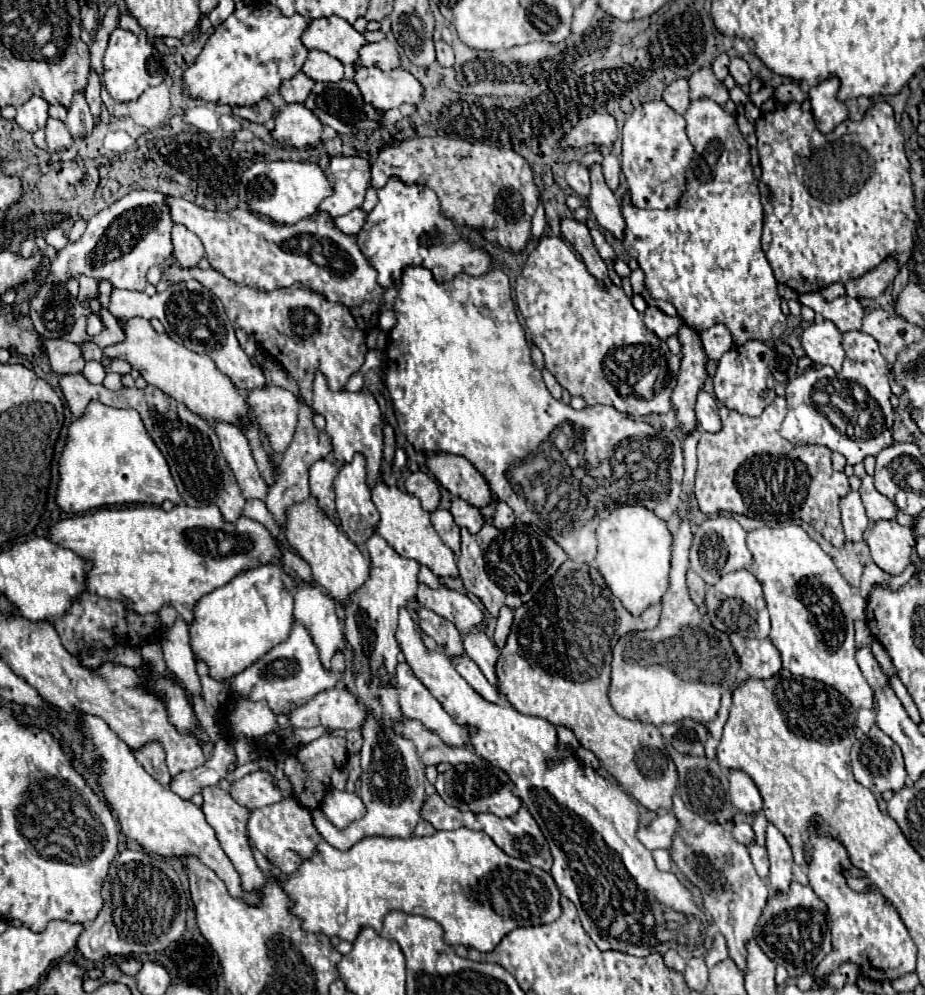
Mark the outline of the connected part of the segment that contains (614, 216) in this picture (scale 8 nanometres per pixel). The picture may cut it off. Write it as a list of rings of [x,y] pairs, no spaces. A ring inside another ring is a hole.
[[[593,164],[589,170],[591,170],[591,194],[589,194],[591,212],[595,214],[599,226],[613,232],[615,238],[621,240],[623,238],[623,216],[621,216],[619,202],[615,200],[613,192],[605,184],[601,164]]]

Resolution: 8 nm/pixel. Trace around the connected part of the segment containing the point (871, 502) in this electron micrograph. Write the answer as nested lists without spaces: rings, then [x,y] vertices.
[[[865,476],[863,482],[861,482],[861,500],[863,500],[863,506],[867,510],[867,516],[871,522],[875,520],[893,520],[899,512],[899,508],[893,504],[893,500],[889,500],[887,496],[879,494],[873,486],[873,476]]]

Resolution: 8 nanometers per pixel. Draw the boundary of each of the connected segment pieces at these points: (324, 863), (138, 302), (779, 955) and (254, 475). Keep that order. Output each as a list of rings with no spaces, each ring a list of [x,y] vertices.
[[[467,828],[449,832],[441,830],[429,838],[411,836],[405,840],[371,836],[357,842],[347,852],[341,852],[323,840],[319,842],[317,854],[311,860],[303,862],[295,874],[283,876],[283,888],[293,900],[291,910],[303,920],[303,930],[339,936],[347,942],[353,942],[361,928],[373,928],[381,932],[383,916],[391,910],[403,910],[407,914],[425,916],[441,924],[445,930],[445,942],[451,946],[493,952],[511,930],[519,926],[551,924],[561,916],[561,892],[549,872],[533,868],[525,860],[507,856],[485,832]]]
[[[197,280],[171,284],[163,294],[155,294],[151,298],[143,292],[113,288],[111,302],[109,302],[109,312],[115,316],[119,326],[121,326],[121,320],[131,320],[133,316],[139,316],[139,318],[145,318],[145,320],[151,320],[151,318],[161,320],[161,324],[165,326],[165,332],[173,340],[185,344],[193,352],[207,354],[215,362],[215,366],[225,376],[229,376],[233,380],[233,384],[239,390],[259,388],[267,382],[265,374],[259,368],[253,368],[251,358],[241,350],[241,346],[235,338],[235,330],[227,320],[227,314],[223,310],[221,300],[217,300],[217,296],[213,296],[213,292],[209,292]]]
[[[791,882],[789,892],[771,892],[767,906],[757,922],[755,940],[759,948],[775,962],[787,968],[791,978],[813,974],[817,964],[831,952],[831,930],[827,922],[827,908],[811,886]]]
[[[223,422],[213,424],[213,428],[219,436],[221,452],[237,478],[243,498],[265,500],[269,486],[265,484],[265,480],[261,480],[261,474],[257,470],[257,464],[253,460],[253,452],[249,448],[249,440],[245,440],[245,434],[237,426],[223,424]]]

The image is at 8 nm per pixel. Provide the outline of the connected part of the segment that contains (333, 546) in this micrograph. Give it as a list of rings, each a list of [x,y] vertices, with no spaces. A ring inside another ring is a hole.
[[[309,496],[309,500],[303,500],[301,504],[289,506],[289,512],[285,514],[285,538],[291,548],[295,548],[305,562],[309,562],[315,582],[337,602],[347,600],[347,596],[367,580],[369,558],[339,530],[335,520],[319,508],[315,496]]]

